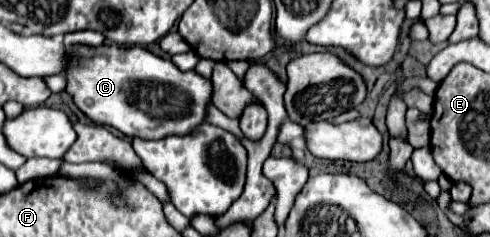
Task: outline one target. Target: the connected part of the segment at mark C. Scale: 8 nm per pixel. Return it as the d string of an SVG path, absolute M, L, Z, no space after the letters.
M102 44L96 48L90 46L70 46L70 60L66 64L66 92L72 96L78 110L82 110L92 122L102 126L112 126L122 134L146 140L160 140L170 134L182 136L184 132L192 132L192 128L200 126L206 116L206 104L212 96L210 80L198 76L196 72L182 72L170 60L154 56L142 46L118 46L118 44Z

